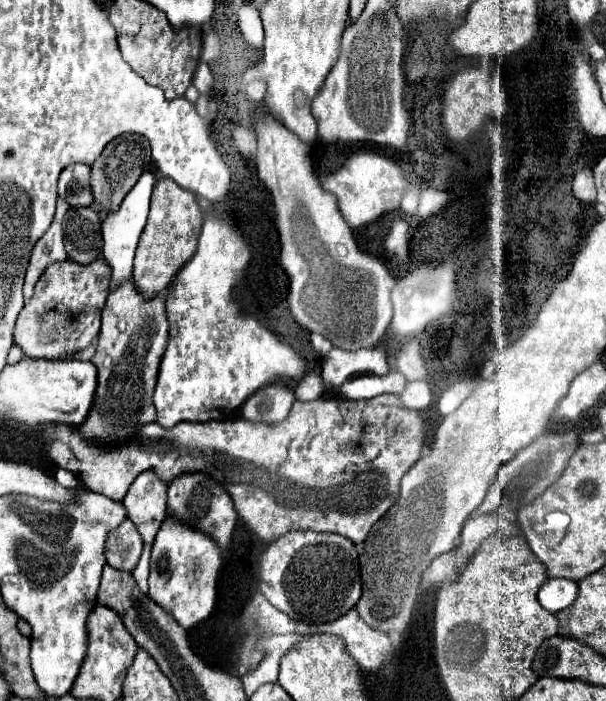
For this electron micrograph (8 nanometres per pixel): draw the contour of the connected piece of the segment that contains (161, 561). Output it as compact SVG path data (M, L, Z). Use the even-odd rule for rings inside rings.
M166 517L156 541L152 545L148 597L174 617L184 629L192 629L202 623L214 609L216 603L216 579L220 571L220 549L200 531L190 531L182 521Z

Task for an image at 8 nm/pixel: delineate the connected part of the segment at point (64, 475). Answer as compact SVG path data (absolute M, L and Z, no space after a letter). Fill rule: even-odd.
M58 468L54 473L55 479L64 487L68 489L75 488L79 486L79 480L73 473L66 471L65 469Z

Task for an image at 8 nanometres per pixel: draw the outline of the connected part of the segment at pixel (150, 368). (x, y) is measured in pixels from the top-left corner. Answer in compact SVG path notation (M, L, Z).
M134 279L122 283L122 287L114 287L108 295L102 311L98 349L92 357L92 363L98 367L98 393L88 415L90 419L80 425L82 435L108 441L110 445L114 441L126 441L142 425L156 421L152 393L168 335L164 305L160 295L144 297L138 287L134 287Z

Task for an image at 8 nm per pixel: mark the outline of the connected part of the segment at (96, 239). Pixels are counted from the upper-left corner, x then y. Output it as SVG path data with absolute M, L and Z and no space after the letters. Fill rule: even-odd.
M72 207L64 217L64 245L72 261L88 265L102 255L102 221L92 207Z

